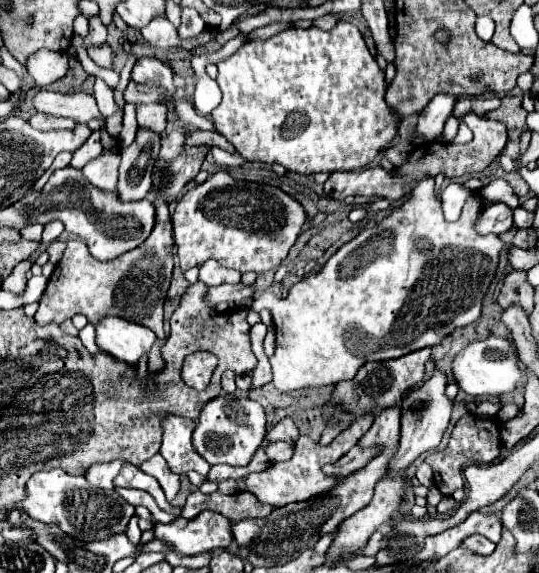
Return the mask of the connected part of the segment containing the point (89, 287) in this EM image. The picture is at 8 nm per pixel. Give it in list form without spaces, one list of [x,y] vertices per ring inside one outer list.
[[[155,198],[153,204],[155,204],[155,226],[153,226],[147,242],[143,242],[143,246],[137,246],[135,250],[129,250],[129,252],[117,256],[115,260],[109,260],[109,262],[95,260],[89,254],[89,248],[83,240],[67,242],[67,250],[65,250],[61,262],[55,266],[55,272],[47,284],[47,290],[41,298],[39,310],[35,314],[35,320],[41,326],[47,322],[61,324],[63,320],[73,318],[75,314],[87,316],[87,320],[91,324],[95,324],[101,316],[119,316],[119,318],[125,318],[125,320],[131,320],[131,322],[151,328],[157,338],[165,338],[163,302],[165,302],[171,274],[173,274],[173,234],[171,234],[171,218],[169,218],[169,208],[167,208],[169,204],[163,202],[163,198]]]

